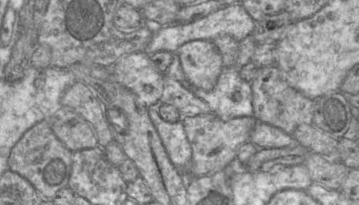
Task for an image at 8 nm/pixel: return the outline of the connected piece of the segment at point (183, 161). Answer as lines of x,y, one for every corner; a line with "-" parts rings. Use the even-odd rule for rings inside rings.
148,108
149,117
156,128
162,144
172,164
179,169
187,178
187,173
192,159
192,148
187,139
182,121
175,123
164,121
156,108

